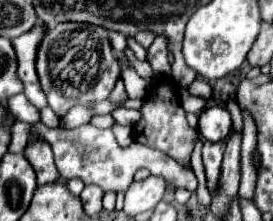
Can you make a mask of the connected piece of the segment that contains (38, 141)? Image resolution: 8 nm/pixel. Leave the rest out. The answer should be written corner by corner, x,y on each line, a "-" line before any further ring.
30,135
28,145
24,149
24,157
34,167
36,175
38,175
38,185
54,183
58,179
58,169
54,165
54,157
52,157
50,143
48,141
42,141
42,137

